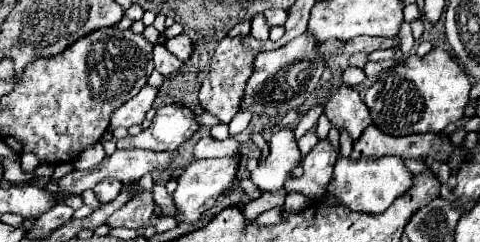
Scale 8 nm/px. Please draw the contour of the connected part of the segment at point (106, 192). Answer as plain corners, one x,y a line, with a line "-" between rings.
104,179
104,181
100,181
92,191
94,191
94,195
96,195
96,199
98,199
100,203
110,203
110,201
114,201
114,199
118,197
118,193
122,191
122,183
120,183
118,179

